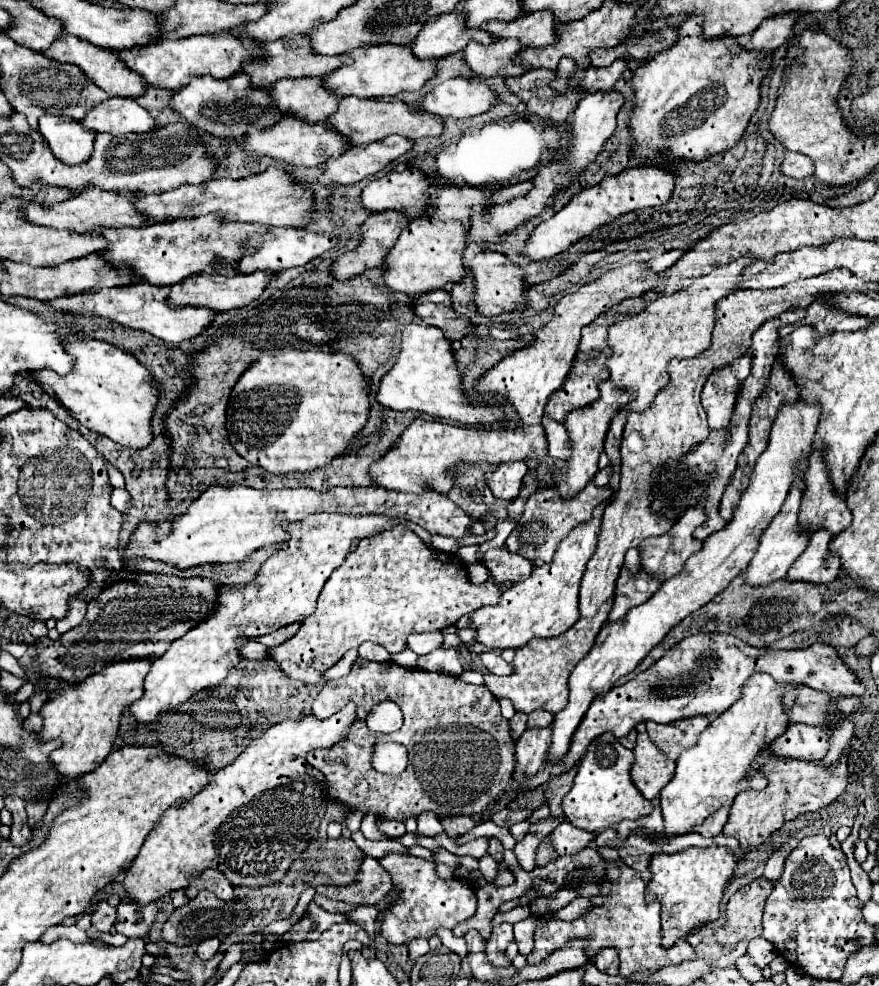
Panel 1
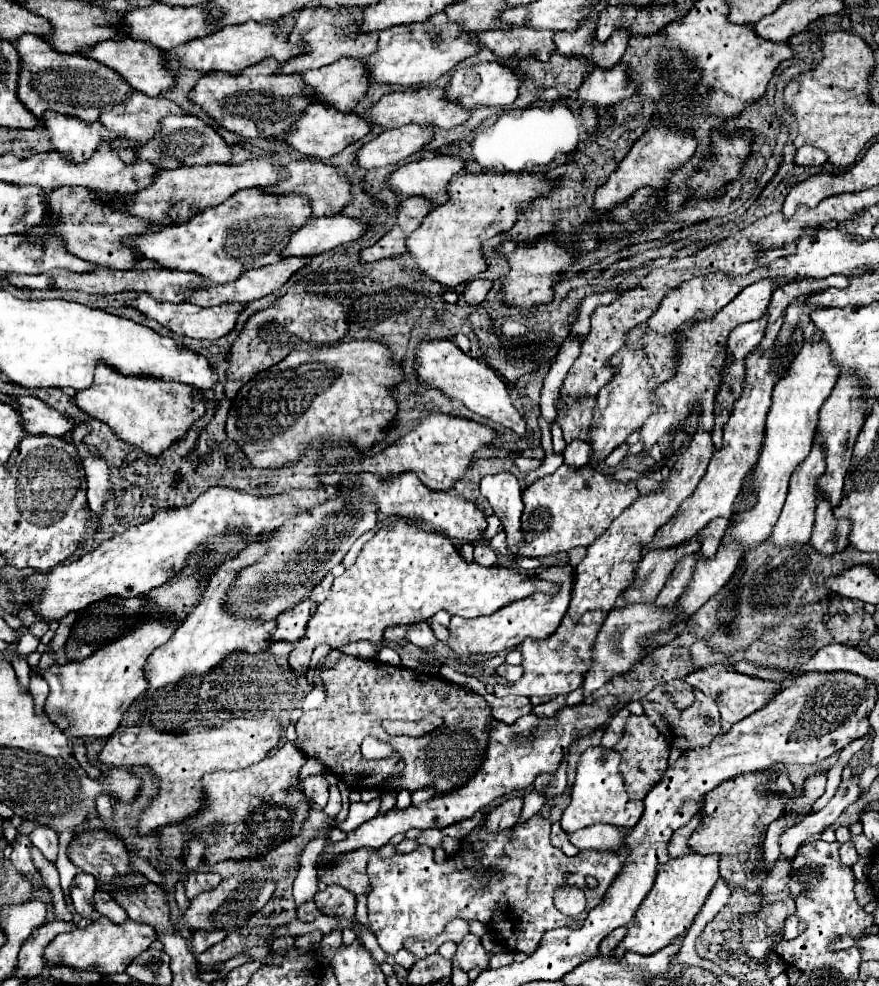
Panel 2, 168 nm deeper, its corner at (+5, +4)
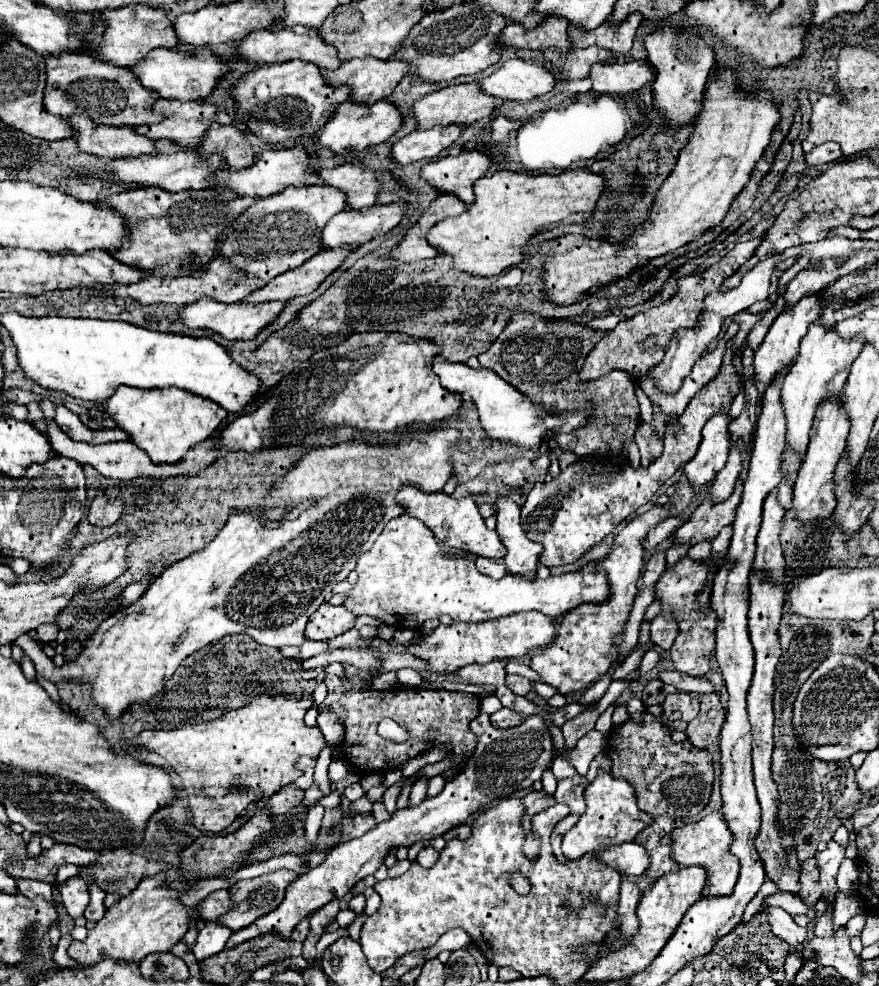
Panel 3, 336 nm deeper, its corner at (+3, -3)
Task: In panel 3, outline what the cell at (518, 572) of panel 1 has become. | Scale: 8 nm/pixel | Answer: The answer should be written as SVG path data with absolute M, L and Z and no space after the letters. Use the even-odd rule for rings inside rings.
M482 556L476 558L476 568L478 568L482 574L486 574L486 576L490 576L490 578L496 578L496 580L506 574L506 566L504 566L504 564L494 562L494 560L488 560L488 558L482 558Z

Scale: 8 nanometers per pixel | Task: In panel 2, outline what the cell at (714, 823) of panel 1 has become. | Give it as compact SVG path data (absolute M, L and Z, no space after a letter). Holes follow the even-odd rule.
M694 815L694 819L690 819L690 823L686 823L684 827L680 827L672 837L670 837L670 843L668 843L668 855L670 857L682 857L686 855L690 849L688 849L688 837L692 835L694 827L698 827L700 823L700 815Z

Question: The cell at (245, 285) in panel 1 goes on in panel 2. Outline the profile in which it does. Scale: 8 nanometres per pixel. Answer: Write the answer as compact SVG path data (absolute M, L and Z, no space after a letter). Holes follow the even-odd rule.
M284 257L278 263L252 269L244 273L234 283L212 285L210 289L200 289L190 293L188 301L202 307L222 305L222 303L250 303L278 291L296 271L306 267L310 257Z

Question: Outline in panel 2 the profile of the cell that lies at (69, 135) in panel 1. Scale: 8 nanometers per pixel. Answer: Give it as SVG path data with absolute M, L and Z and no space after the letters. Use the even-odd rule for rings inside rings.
M46 111L42 121L56 151L66 155L70 161L86 161L110 135L102 123L86 123L54 111Z

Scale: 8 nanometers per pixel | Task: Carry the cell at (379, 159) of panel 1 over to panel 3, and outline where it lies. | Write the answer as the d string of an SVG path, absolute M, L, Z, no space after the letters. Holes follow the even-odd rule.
M434 126L430 130L414 130L400 138L390 152L390 158L400 164L412 164L418 160L430 160L438 156L444 148L452 146L464 126Z

